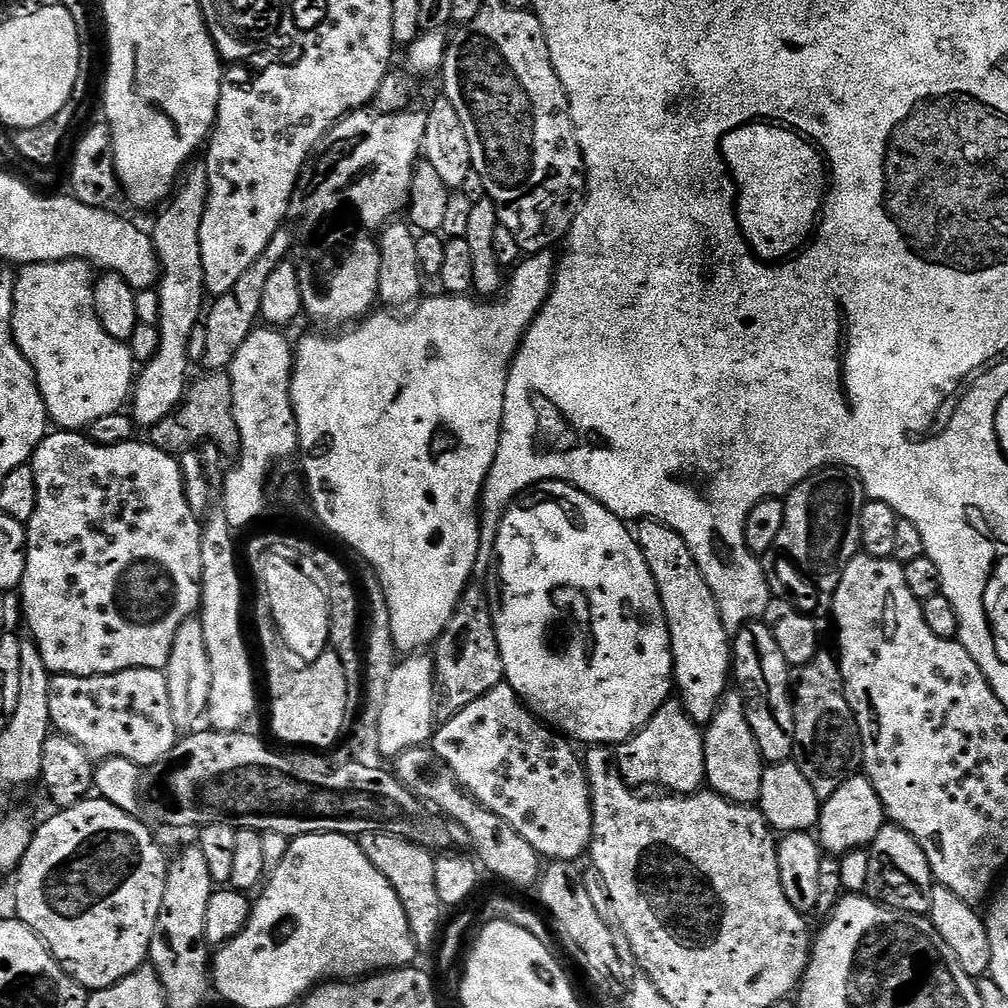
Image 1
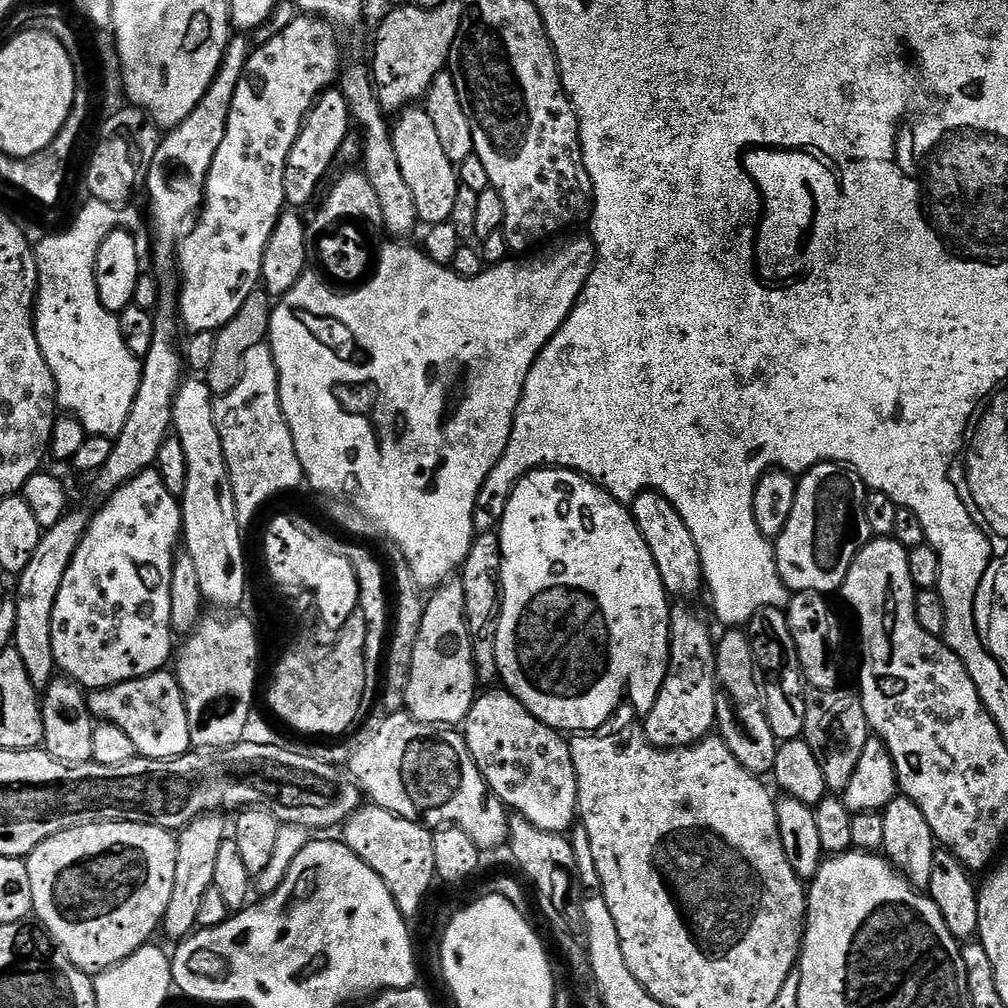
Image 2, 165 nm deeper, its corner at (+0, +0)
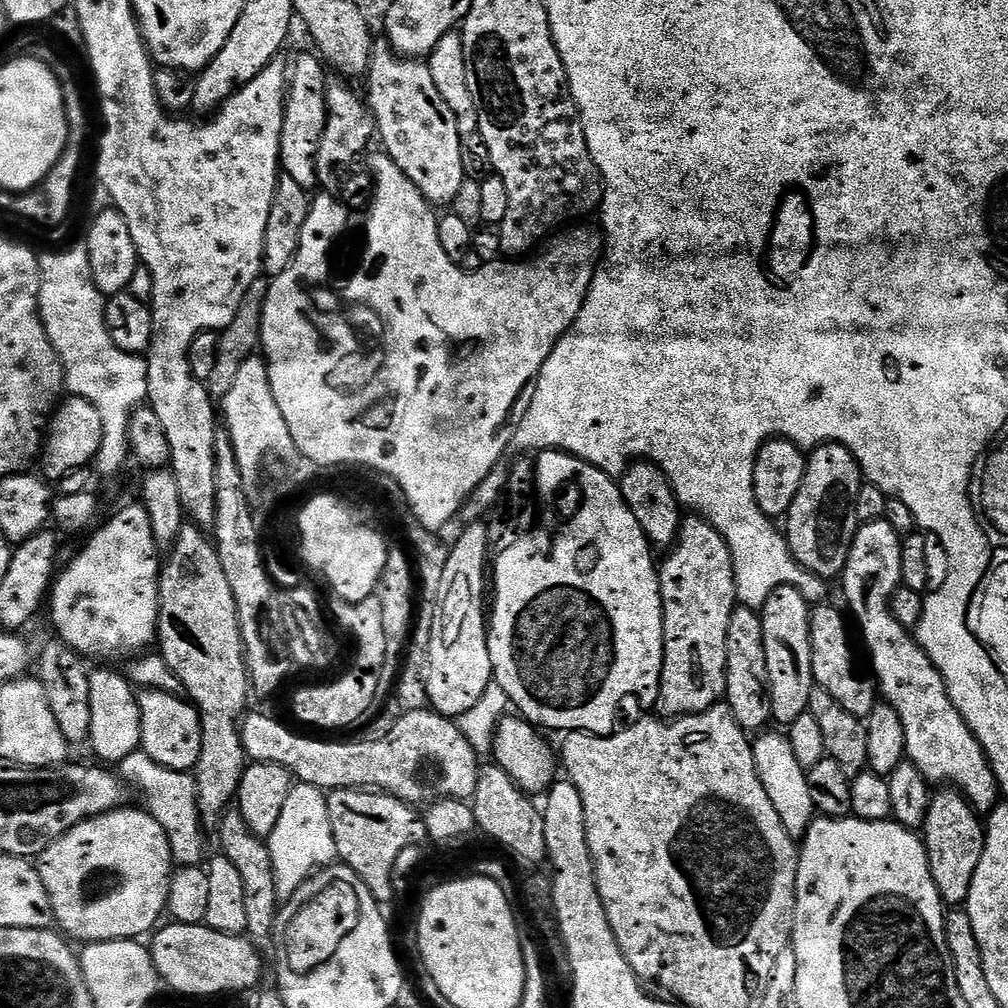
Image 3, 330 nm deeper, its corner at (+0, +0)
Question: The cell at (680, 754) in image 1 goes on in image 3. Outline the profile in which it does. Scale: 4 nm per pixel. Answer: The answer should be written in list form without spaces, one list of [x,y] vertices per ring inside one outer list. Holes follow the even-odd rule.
[[[688,514],[681,519],[680,533],[665,556],[668,557],[664,564],[662,560],[658,568],[664,607],[664,658],[654,701],[661,717],[679,718],[691,716],[694,712],[704,712],[725,699],[726,634],[730,630],[730,618],[738,601],[730,550],[722,534],[718,534],[718,530],[714,530],[714,526],[701,516]]]

